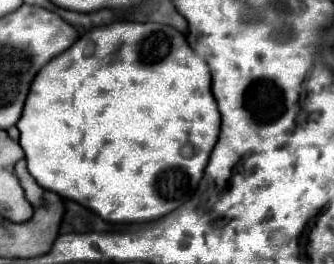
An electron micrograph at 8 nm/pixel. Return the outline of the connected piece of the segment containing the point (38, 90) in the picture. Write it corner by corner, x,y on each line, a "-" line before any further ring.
109,23
101,27
93,27
87,33
83,33
69,51
63,51
61,55
53,57
41,71
37,73
37,79
33,79
23,115
17,121
17,129
21,133
19,143
25,151
27,169
37,179
37,183
49,191
55,191
57,195
77,201
79,205
95,211
103,221
107,223
145,223
155,221
183,205
197,189
203,171
207,167
209,155
219,139
219,127
221,127
221,115
217,109
217,103
211,95
211,75
207,63
193,53
193,49
187,45
183,33
169,25
161,23

